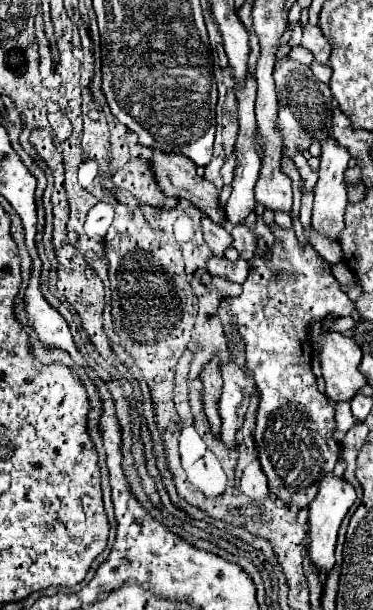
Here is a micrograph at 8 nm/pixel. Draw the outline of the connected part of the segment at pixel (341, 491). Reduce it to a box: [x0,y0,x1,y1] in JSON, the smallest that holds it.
[308,473,356,571]

